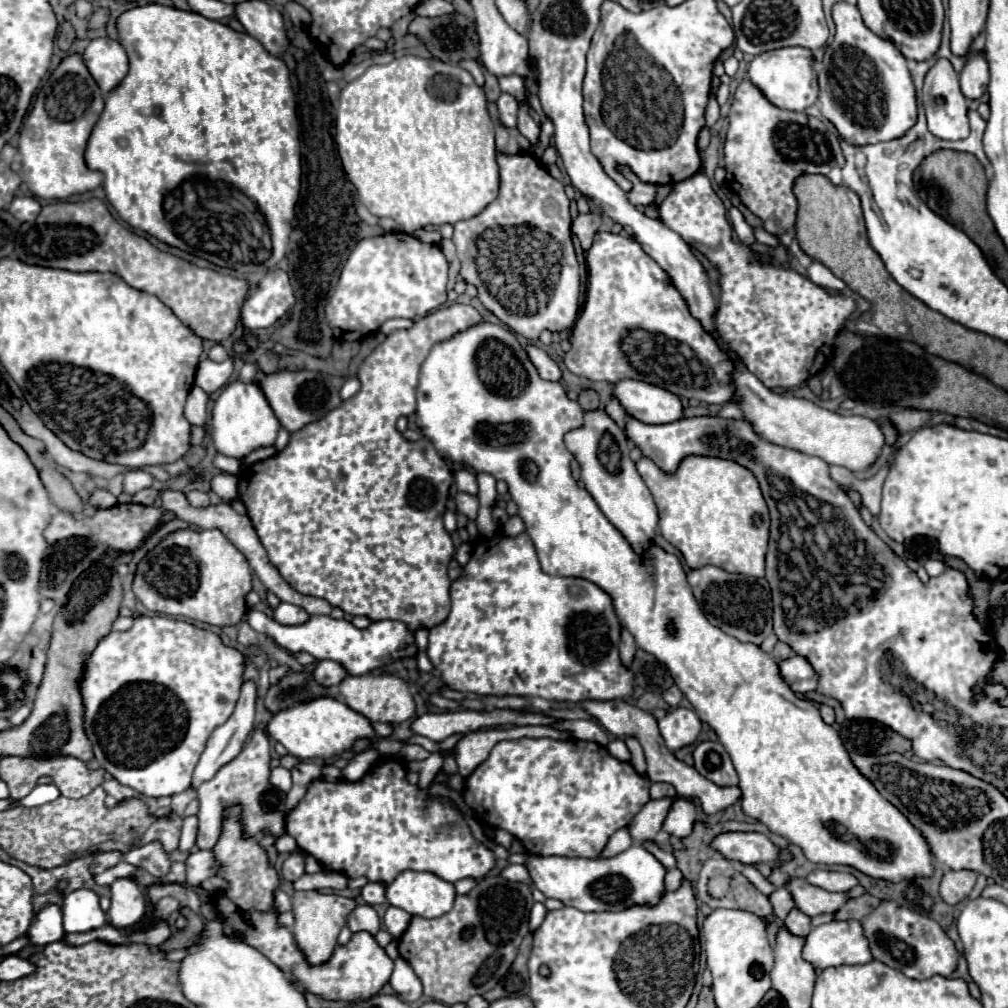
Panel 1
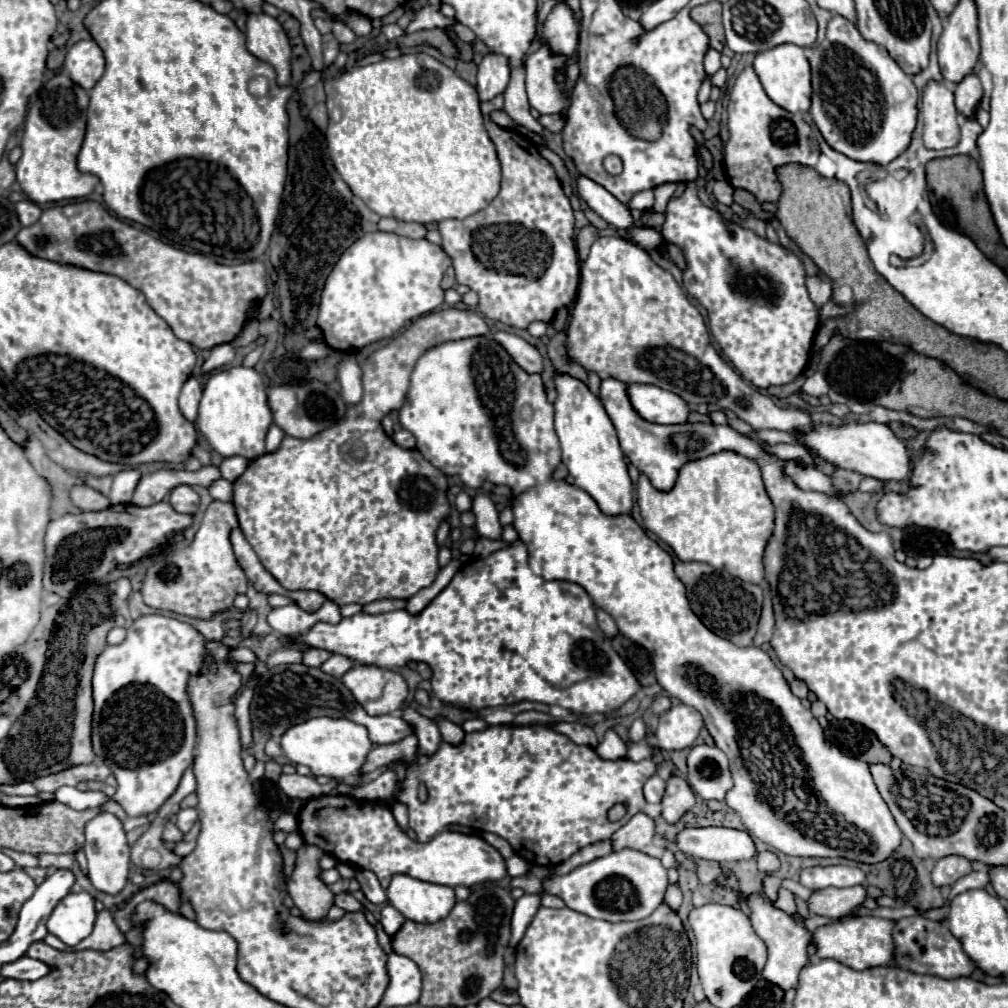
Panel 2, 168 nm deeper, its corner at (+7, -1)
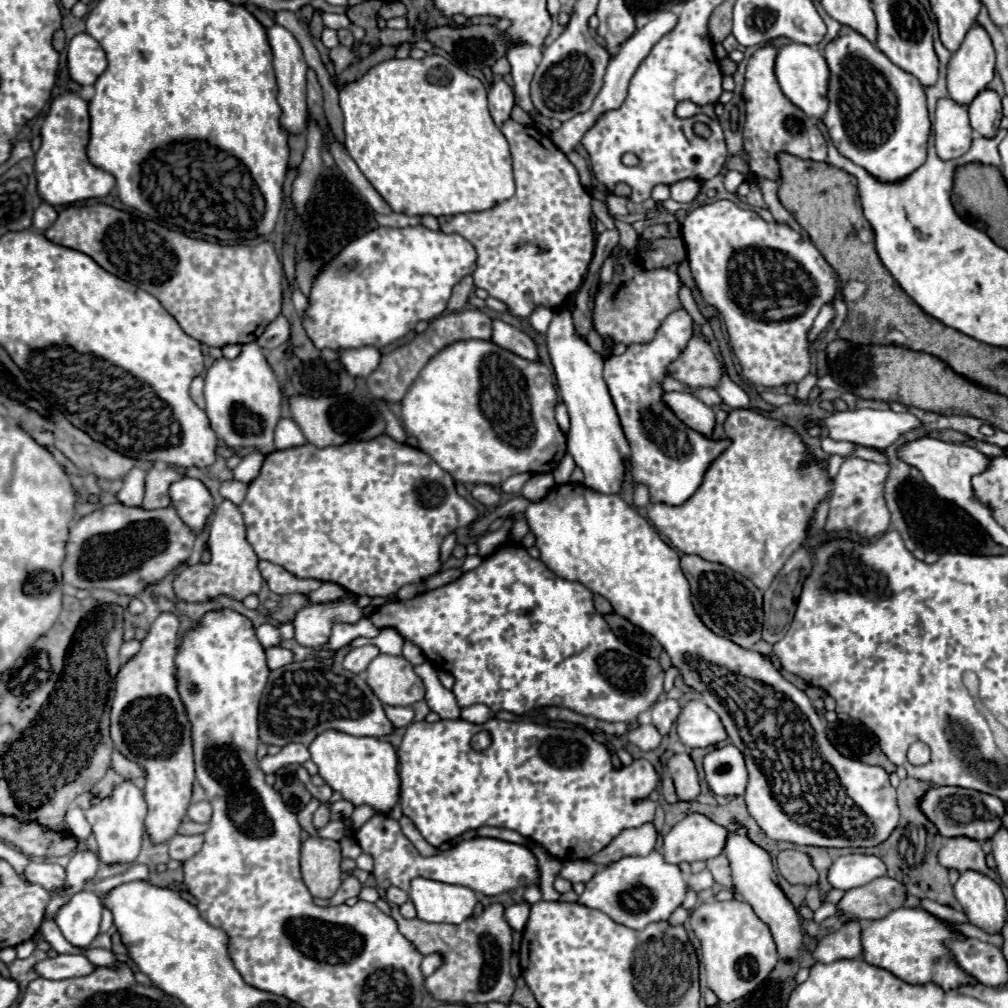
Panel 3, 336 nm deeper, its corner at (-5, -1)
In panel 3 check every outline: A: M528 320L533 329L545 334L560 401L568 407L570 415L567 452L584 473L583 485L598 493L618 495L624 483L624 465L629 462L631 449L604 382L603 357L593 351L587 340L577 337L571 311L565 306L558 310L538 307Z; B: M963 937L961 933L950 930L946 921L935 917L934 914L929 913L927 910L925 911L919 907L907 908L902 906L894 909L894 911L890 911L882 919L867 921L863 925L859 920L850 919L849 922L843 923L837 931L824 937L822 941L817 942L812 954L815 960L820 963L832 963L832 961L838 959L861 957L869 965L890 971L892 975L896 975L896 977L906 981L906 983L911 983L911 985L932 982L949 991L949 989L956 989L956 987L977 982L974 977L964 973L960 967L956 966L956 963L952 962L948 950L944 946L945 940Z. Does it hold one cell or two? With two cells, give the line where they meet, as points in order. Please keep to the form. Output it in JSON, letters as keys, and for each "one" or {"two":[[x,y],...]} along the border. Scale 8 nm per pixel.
{"A":{"two":[[555,310],[549,322],[545,334]]},"B":{"two":[[862,925],[860,928],[861,956]]}}

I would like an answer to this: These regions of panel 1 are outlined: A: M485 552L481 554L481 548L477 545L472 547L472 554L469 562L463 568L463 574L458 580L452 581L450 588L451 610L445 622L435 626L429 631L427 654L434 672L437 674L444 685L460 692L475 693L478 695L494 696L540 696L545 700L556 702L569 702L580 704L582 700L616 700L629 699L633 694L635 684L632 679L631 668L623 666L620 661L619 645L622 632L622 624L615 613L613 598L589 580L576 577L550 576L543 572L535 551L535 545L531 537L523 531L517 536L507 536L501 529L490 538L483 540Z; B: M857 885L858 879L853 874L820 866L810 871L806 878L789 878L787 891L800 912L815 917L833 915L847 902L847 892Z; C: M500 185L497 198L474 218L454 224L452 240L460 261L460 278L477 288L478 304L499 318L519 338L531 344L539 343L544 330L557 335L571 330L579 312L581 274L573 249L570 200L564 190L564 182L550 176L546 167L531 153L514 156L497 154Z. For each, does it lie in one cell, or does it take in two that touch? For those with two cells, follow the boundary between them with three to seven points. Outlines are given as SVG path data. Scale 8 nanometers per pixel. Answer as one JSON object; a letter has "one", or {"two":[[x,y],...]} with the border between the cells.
{"A":"one","B":{"two":[[805,879],[811,884],[829,891],[846,893]]},"C":"one"}

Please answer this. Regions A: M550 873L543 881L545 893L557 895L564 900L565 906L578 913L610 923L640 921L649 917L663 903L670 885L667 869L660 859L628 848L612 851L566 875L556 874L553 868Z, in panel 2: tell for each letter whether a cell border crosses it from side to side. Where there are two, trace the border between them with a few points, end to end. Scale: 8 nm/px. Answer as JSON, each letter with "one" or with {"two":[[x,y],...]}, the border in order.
{"A":"one"}

